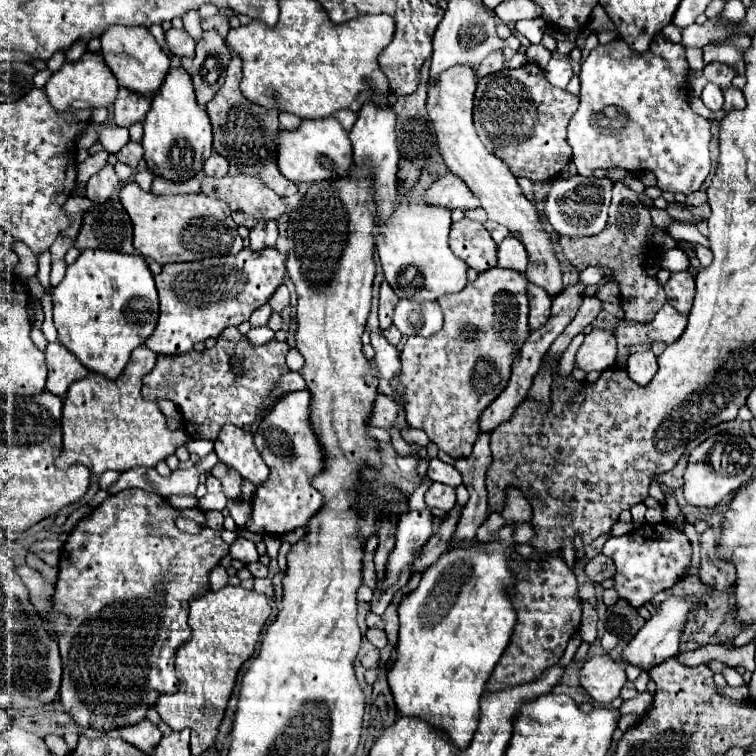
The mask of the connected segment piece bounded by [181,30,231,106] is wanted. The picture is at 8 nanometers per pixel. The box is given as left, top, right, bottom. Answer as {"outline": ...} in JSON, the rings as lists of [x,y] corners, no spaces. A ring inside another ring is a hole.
{"outline":[[[207,30],[203,34],[203,38],[197,42],[197,52],[193,58],[183,58],[181,64],[193,78],[199,106],[205,106],[211,96],[215,96],[217,88],[221,86],[221,78],[225,78],[229,60],[231,52],[215,30]]]}

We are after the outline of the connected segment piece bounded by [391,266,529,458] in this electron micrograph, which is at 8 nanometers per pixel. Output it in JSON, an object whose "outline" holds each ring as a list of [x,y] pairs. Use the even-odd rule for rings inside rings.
{"outline":[[[493,266],[487,272],[481,272],[477,280],[467,284],[461,292],[445,294],[437,300],[445,316],[445,324],[437,334],[429,338],[411,336],[407,338],[405,348],[400,352],[401,370],[391,384],[403,396],[407,424],[411,428],[425,430],[429,440],[451,458],[471,456],[473,444],[479,436],[477,420],[481,412],[505,390],[509,382],[515,354],[519,354],[523,342],[529,336],[527,284],[529,280],[525,278],[525,274],[519,274],[509,268]],[[477,360],[479,360],[479,394],[471,384],[471,374],[477,366]]]}

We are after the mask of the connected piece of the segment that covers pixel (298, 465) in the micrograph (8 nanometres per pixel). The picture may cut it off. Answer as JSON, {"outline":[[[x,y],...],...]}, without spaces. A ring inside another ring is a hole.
{"outline":[[[295,390],[281,396],[271,412],[259,422],[253,444],[269,466],[269,478],[257,486],[251,502],[251,518],[243,526],[249,532],[283,536],[299,526],[305,526],[311,516],[321,508],[323,496],[311,488],[309,476],[323,470],[323,452],[309,422],[311,396],[307,390]]]}

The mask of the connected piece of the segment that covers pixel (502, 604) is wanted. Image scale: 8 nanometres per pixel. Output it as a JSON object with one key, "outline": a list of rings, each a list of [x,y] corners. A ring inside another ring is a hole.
{"outline":[[[501,528],[497,532],[497,540],[491,542],[491,544],[475,544],[473,548],[457,548],[457,550],[451,550],[447,554],[443,554],[421,578],[421,584],[415,592],[411,592],[407,598],[401,600],[399,604],[399,642],[397,642],[397,660],[395,664],[391,666],[391,670],[387,672],[387,682],[389,682],[389,688],[391,688],[391,694],[393,694],[393,700],[395,700],[395,706],[397,706],[397,712],[401,716],[419,716],[421,720],[425,720],[427,724],[431,724],[433,728],[441,728],[443,732],[447,732],[447,738],[451,738],[451,744],[455,744],[459,750],[461,748],[467,748],[473,740],[473,734],[477,730],[477,722],[479,722],[479,700],[481,700],[481,694],[483,694],[483,686],[485,682],[489,680],[499,656],[503,654],[505,646],[509,644],[509,638],[511,638],[511,632],[513,632],[513,626],[515,626],[515,610],[511,608],[511,596],[507,594],[507,588],[513,584],[513,576],[511,576],[511,570],[509,570],[509,554],[513,552],[513,528]]]}

